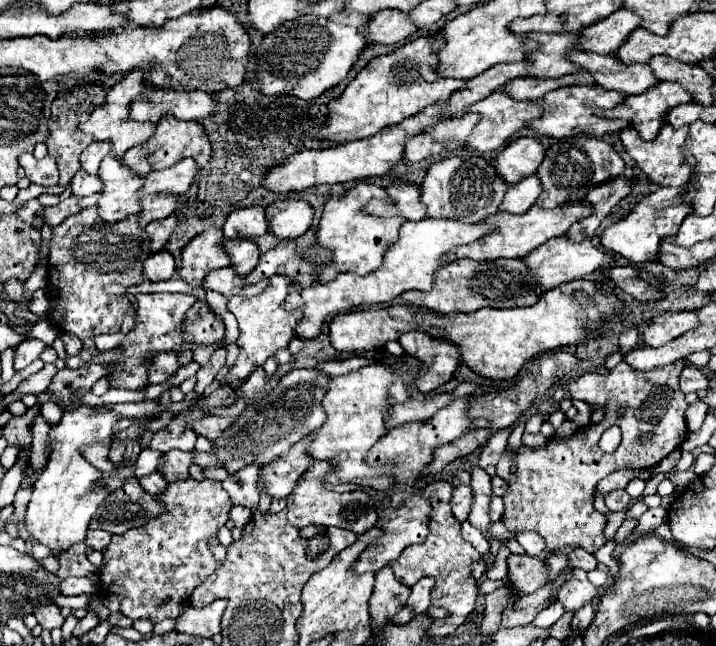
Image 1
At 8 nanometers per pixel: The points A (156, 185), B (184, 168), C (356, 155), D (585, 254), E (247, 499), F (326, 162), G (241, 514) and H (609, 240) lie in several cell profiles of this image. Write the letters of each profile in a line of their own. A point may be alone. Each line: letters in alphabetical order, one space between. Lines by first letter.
A B
C F
D
E
G
H

